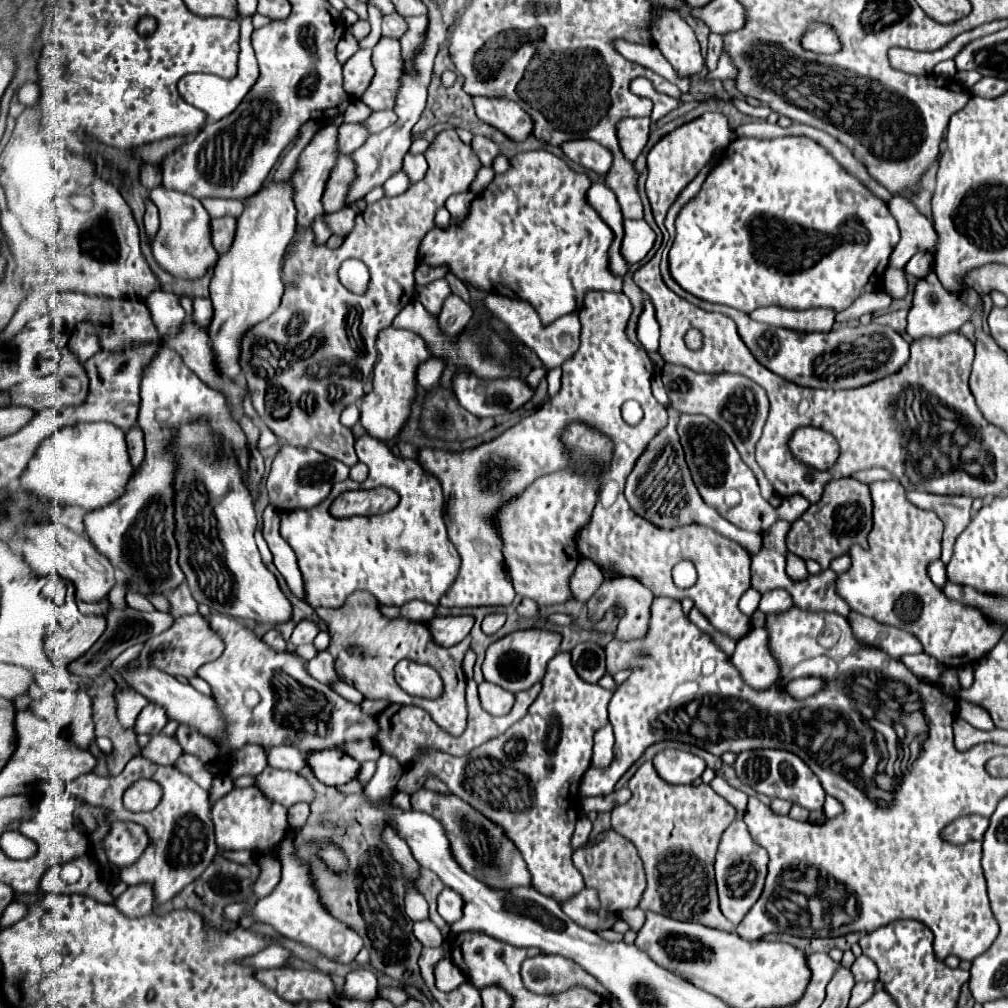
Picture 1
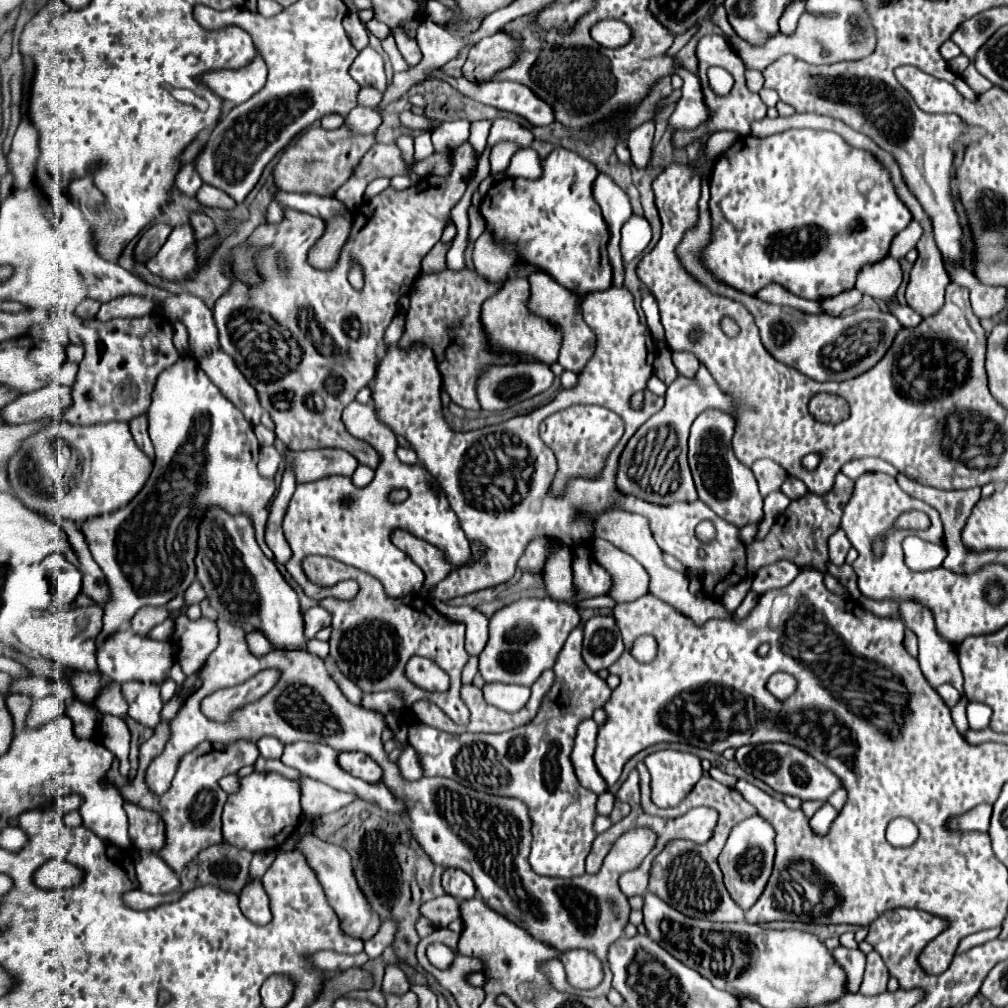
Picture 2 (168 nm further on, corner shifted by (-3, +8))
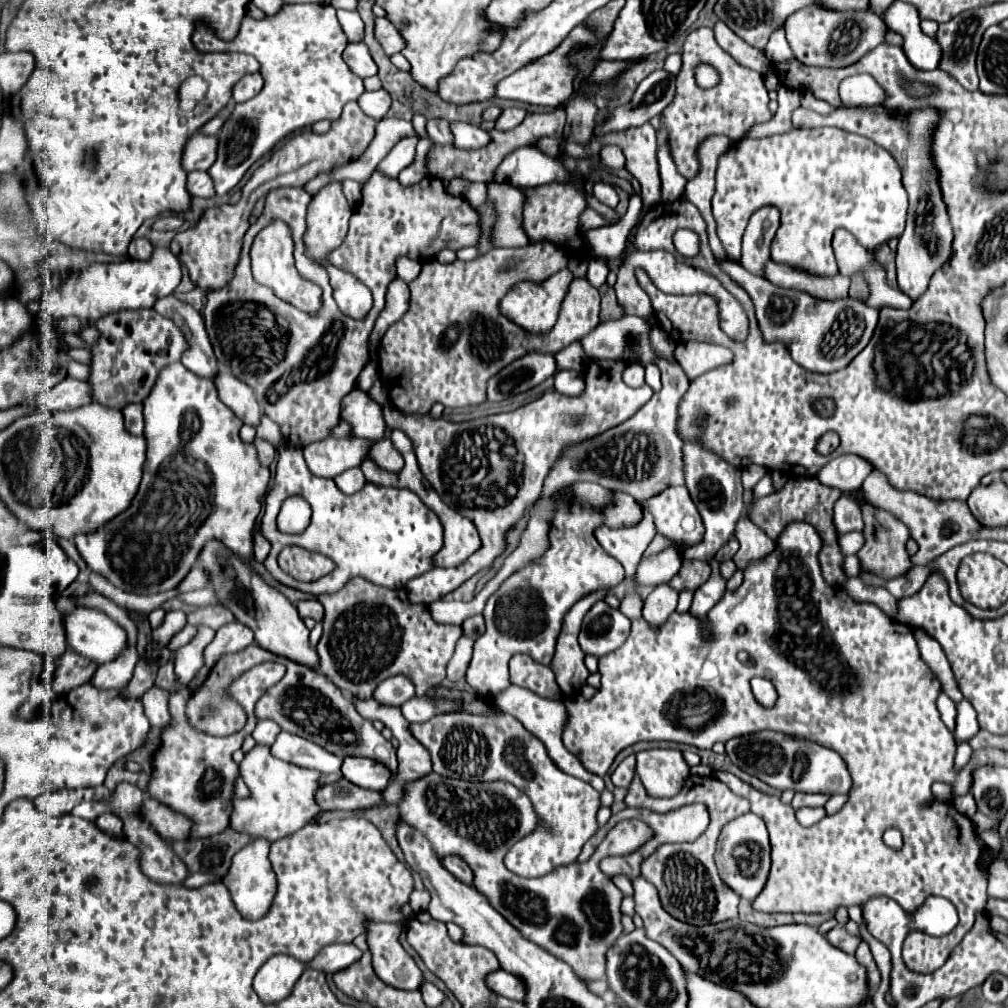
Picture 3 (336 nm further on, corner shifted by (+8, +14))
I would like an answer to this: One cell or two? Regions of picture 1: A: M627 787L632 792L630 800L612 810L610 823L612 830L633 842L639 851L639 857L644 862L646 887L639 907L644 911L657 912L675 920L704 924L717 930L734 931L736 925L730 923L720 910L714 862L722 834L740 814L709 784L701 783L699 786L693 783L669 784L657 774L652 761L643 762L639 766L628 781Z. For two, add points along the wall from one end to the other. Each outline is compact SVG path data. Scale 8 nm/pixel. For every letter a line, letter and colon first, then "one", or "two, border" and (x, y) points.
A: one

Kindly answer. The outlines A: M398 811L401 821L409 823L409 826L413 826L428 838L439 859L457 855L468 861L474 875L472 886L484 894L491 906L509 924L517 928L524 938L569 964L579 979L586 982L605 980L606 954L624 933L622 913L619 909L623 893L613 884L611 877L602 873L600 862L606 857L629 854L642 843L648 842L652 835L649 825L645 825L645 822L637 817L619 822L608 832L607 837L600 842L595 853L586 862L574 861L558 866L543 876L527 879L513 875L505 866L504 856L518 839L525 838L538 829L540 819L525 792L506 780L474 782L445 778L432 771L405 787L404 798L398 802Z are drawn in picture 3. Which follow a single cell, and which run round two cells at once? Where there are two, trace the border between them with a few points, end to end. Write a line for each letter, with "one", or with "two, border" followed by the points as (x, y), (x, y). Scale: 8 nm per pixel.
A: one

